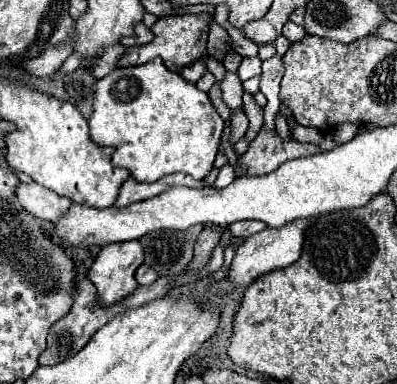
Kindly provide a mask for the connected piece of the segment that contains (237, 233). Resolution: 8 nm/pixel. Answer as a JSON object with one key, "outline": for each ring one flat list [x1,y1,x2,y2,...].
{"outline":[[237,221,235,225,229,225,227,231,233,235,233,237,251,237,253,233,259,233,263,231,267,225,261,223,261,221]]}

